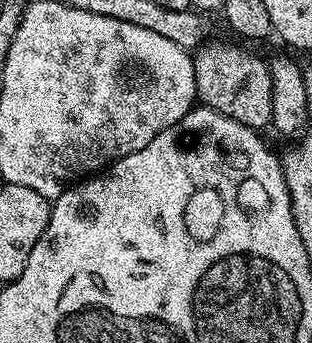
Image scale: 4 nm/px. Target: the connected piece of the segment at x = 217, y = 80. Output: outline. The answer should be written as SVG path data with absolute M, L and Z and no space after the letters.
M204 43L194 53L195 94L206 107L256 130L272 123L273 78L268 61L258 60L233 44Z

